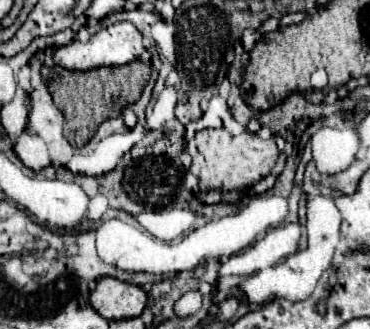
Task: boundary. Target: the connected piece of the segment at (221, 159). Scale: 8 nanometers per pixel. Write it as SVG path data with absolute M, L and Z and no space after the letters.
M225 128L221 130L201 130L187 144L187 152L193 162L189 172L199 178L201 190L243 190L255 186L261 178L271 174L271 168L277 162L279 150L275 140L261 140L255 134L243 132L239 136L231 136Z

